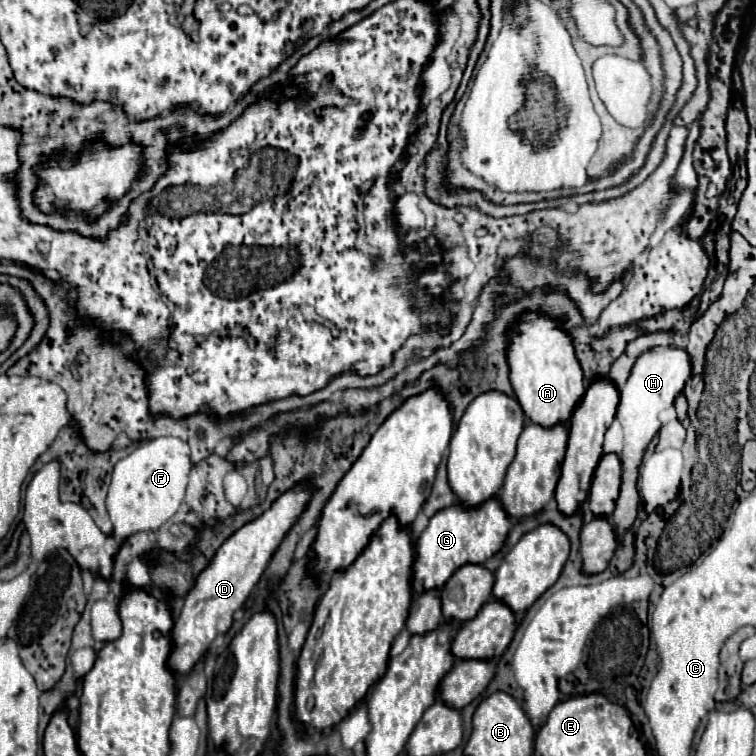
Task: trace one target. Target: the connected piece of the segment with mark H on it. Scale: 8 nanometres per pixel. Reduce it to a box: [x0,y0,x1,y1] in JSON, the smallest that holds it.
[609,346,691,542]

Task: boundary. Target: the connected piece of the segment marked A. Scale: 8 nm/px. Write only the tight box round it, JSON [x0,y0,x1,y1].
[507,314,585,428]

